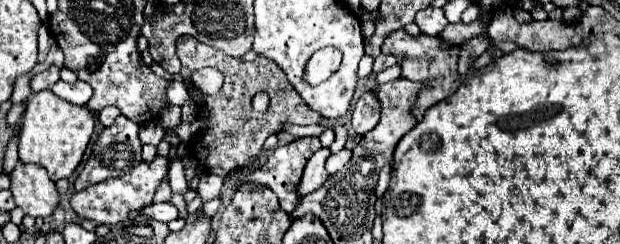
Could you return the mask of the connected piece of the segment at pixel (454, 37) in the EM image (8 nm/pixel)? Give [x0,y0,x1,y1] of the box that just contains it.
[441,20,487,46]

